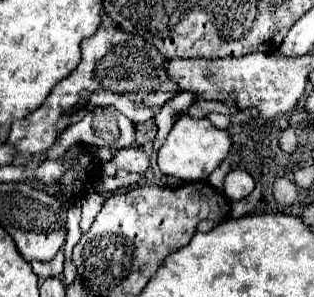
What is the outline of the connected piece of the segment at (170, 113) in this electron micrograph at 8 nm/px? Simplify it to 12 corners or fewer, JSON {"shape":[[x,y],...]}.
{"shape":[[178,94],[154,116],[158,126],[156,150],[168,132],[196,100],[192,94]]}

